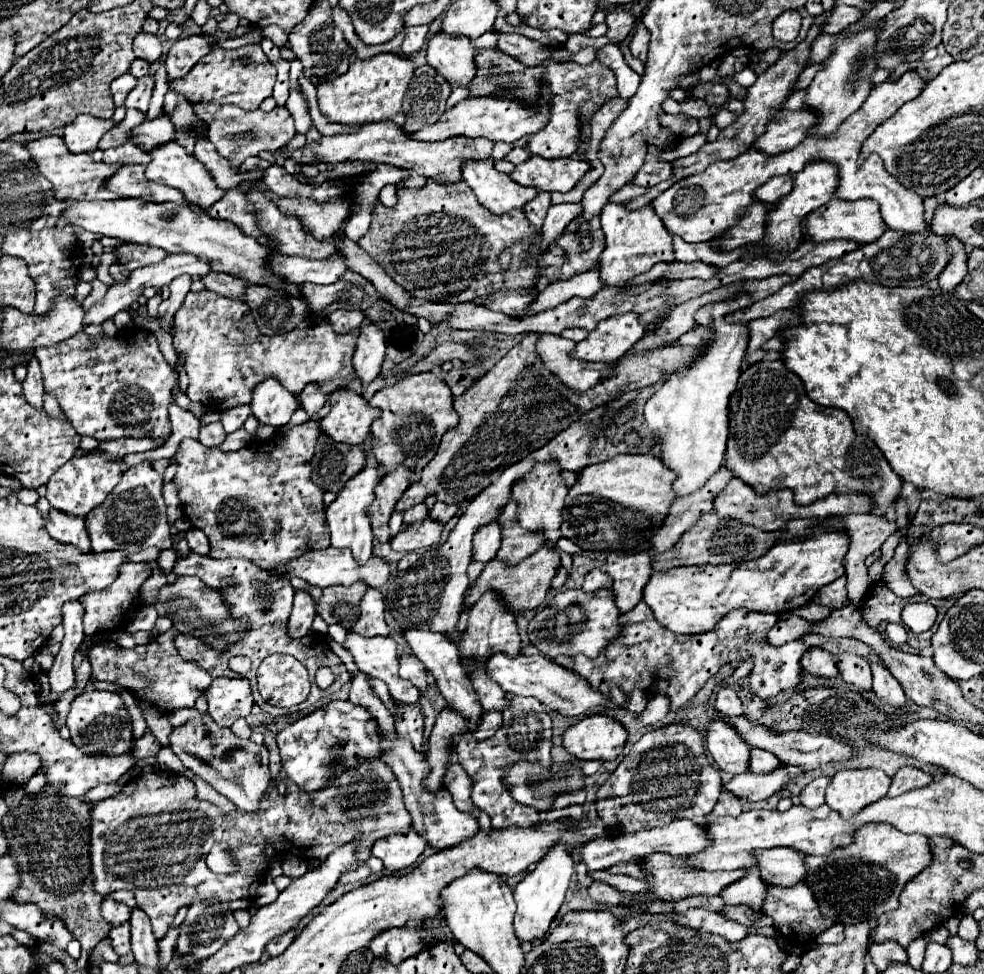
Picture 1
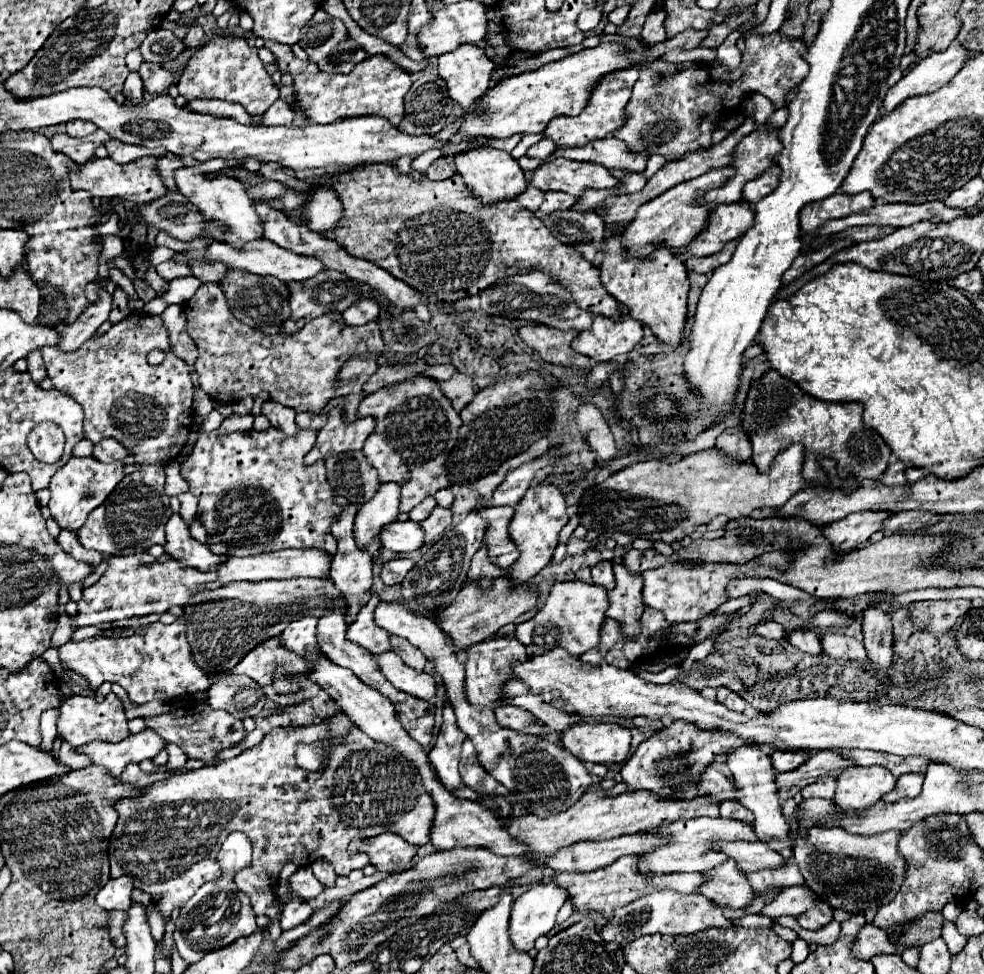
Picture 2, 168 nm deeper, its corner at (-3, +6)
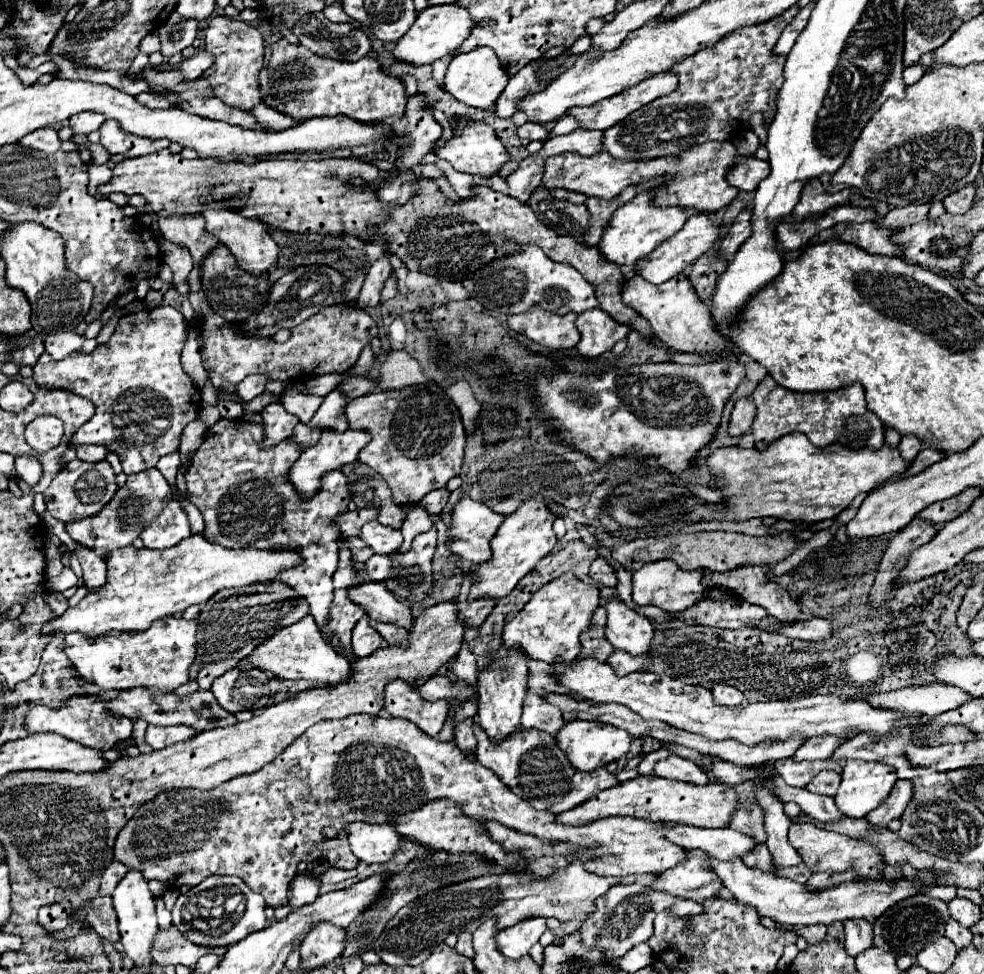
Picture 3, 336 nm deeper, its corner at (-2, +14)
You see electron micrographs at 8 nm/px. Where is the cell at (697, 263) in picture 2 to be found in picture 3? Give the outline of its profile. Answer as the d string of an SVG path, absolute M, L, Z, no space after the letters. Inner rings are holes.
M745 209L745 211L741 211L737 215L735 223L731 225L729 235L723 239L723 243L721 243L721 257L727 259L729 255L733 255L743 245L743 241L747 241L751 237L751 233L753 233L751 231L751 211Z

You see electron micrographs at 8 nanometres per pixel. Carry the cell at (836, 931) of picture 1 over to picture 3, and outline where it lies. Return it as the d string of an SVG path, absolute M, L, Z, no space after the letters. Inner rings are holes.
M811 925L811 927L793 927L793 931L801 937L805 937L805 941L809 945L815 945L819 941L823 941L823 937L827 935L827 927L825 925Z

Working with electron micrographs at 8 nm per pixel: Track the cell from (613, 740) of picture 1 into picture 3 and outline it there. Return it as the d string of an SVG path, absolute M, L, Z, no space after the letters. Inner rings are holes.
M569 721L557 735L557 745L565 751L569 763L579 771L595 771L599 767L605 767L611 761L617 761L629 751L631 737L627 731L617 729L613 725L603 725L599 721Z

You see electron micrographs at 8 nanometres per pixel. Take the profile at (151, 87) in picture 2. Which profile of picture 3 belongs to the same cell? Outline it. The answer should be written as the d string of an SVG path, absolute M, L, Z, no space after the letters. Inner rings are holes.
M205 49L197 51L193 57L185 59L181 65L179 65L179 71L187 77L187 81L193 81L197 79L201 73L205 73L211 65L215 63L215 57L211 53L207 53Z

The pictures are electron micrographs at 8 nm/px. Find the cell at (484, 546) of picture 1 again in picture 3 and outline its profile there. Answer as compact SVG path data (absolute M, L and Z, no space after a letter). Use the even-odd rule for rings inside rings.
M471 577L463 579L461 585L461 595L457 599L459 605L459 617L467 623L467 627L479 629L485 619L489 617L489 613L495 607L495 601L487 601L487 599L479 599L479 601L467 601L467 593L469 593L469 585L471 585Z

